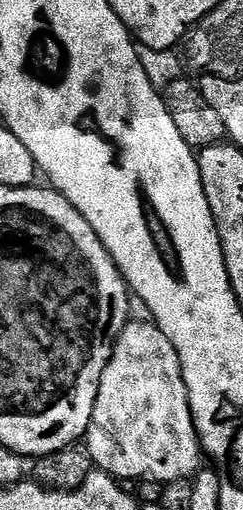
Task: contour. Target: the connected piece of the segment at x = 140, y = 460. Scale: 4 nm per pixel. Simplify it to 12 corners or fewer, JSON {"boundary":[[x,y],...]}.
{"boundary":[[128,322],[85,446],[116,479],[200,470],[177,349]]}

